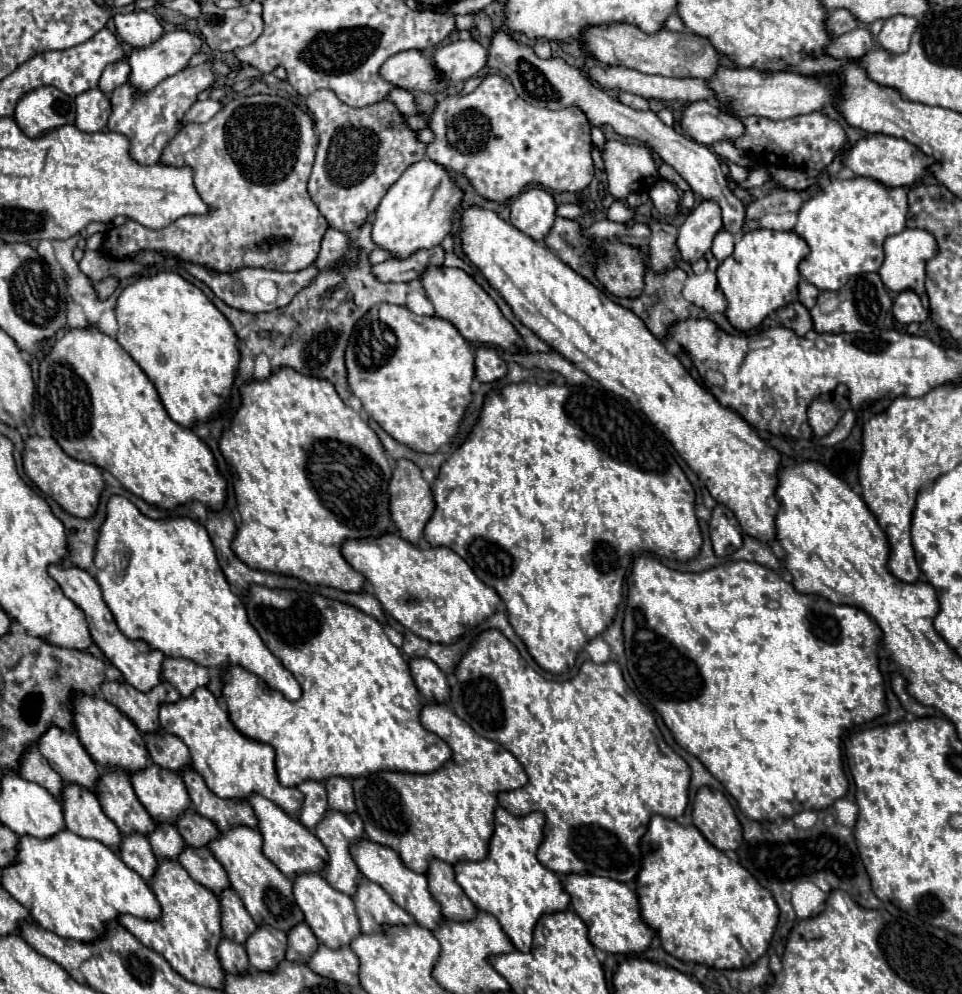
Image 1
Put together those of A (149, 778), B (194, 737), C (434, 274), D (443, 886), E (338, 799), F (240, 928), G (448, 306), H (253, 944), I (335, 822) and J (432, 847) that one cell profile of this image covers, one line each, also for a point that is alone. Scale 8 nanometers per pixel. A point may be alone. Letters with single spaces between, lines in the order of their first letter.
A
B
C G
D
E
F
H
I
J

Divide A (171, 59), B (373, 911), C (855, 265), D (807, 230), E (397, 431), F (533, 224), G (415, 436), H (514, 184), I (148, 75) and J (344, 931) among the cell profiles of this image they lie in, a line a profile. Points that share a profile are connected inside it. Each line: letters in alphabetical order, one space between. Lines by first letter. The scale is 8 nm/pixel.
A I
B
C D
E G
F
H
J

